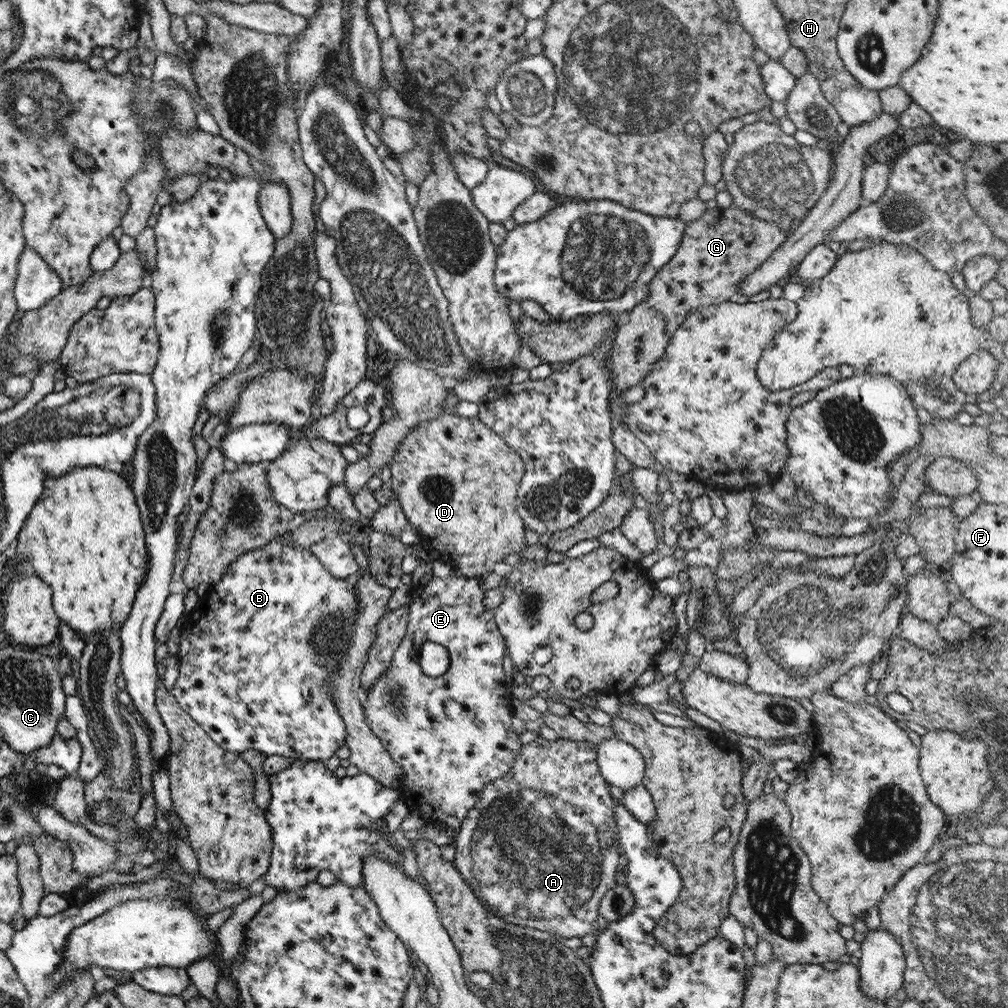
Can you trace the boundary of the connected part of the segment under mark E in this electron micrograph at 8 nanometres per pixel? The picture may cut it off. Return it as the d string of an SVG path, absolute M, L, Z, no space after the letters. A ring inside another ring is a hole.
M455 571L454 574L443 575L443 577L437 573L432 575L429 583L423 582L420 586L413 586L411 593L411 599L408 602L409 616L406 624L406 634L391 655L390 663L386 666L386 669L369 685L369 688L366 688L366 692L361 692L362 709L366 724L371 729L371 733L379 738L379 742L383 744L385 751L391 756L391 761L401 769L399 783L405 783L405 785L400 786L401 794L399 797L403 800L407 809L409 811L417 811L426 823L432 822L432 824L436 824L436 822L442 822L450 826L451 830L457 832L467 812L473 809L473 806L477 803L479 794L482 792L485 784L504 776L509 771L511 763L515 761L515 756L519 755L519 749L522 746L519 744L519 734L511 729L511 717L513 714L511 713L510 686L513 683L511 677L505 677L501 669L501 660L503 660L504 656L504 638L496 629L492 610L485 609L485 606L481 603L484 592L480 587L478 578L465 577L455 573ZM425 641L440 644L447 651L449 664L447 670L439 676L427 676L419 666L418 653L421 644ZM412 648L417 650L414 656L410 655Z

